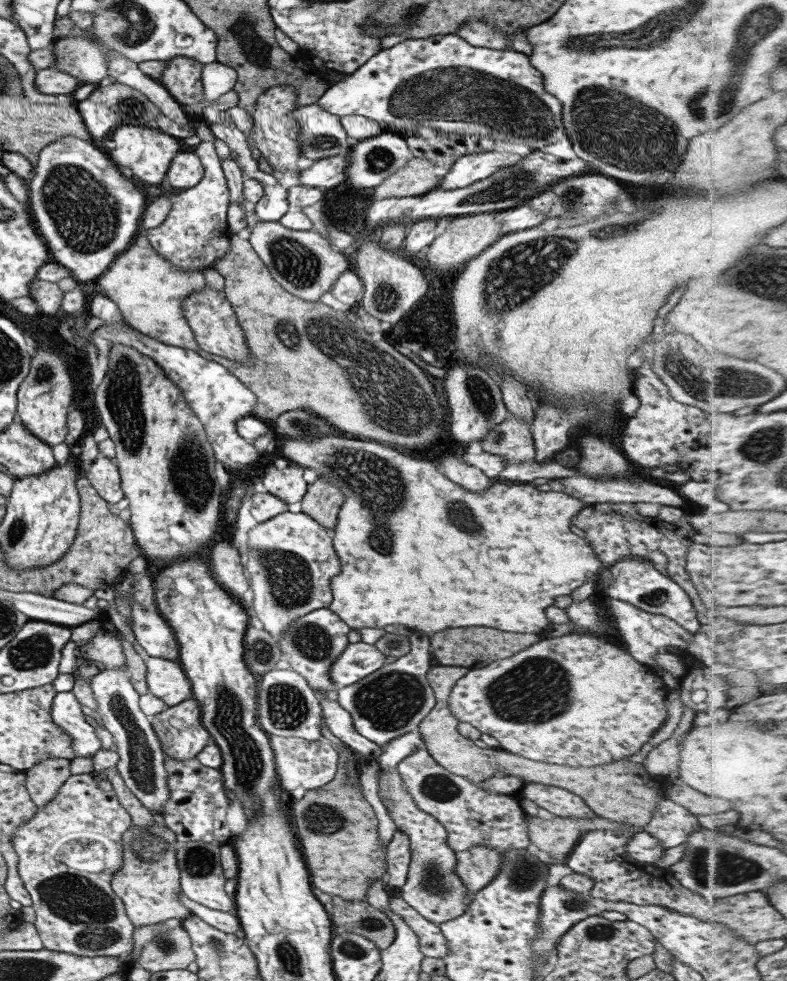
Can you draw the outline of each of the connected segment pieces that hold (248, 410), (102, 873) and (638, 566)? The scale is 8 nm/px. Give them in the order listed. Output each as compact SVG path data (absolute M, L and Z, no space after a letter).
M96 295L87 299L84 313L87 316L95 316L95 318L103 320L103 324L111 328L111 331L103 334L93 333L89 342L90 355L103 352L107 357L109 349L113 345L127 345L144 354L145 357L149 357L163 369L164 375L172 380L180 390L184 396L184 402L187 403L188 408L193 411L193 414L203 425L203 434L211 445L214 460L220 462L231 477L257 460L260 454L251 442L247 442L237 435L235 428L235 421L252 414L255 395L231 371L219 363L203 358L195 351L169 346L137 332L123 322L119 310L109 298Z
M92 772L89 774L75 774L75 776L69 776L69 778L61 784L61 787L58 788L57 794L51 799L51 802L46 802L45 806L37 806L35 814L27 822L17 826L13 831L11 844L18 858L17 872L32 900L34 916L32 923L39 933L43 949L60 953L76 954L77 956L84 957L100 956L129 959L131 955L134 926L125 915L122 900L112 891L110 880L114 872L122 867L122 834L129 828L132 822L127 811L117 800L115 793L113 794L113 791L112 786L109 786L108 780L103 780L103 776L98 776L97 773Z
M637 557L622 558L615 564L611 564L607 569L611 572L610 585L606 585L602 580L597 579L597 590L601 595L605 595L609 599L614 598L628 602L651 614L663 615L675 621L689 634L700 636L704 628L699 622L687 593L667 575L654 569L654 565L649 560Z

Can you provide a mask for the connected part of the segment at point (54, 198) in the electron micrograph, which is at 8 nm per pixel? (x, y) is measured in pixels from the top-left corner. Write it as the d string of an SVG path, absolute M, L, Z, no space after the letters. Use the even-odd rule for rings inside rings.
M62 136L57 140L54 140L51 144L44 146L39 155L37 155L37 163L33 167L35 175L31 179L27 179L25 186L27 186L27 196L28 196L28 212L30 214L30 220L35 227L36 234L43 238L43 242L46 243L48 252L50 256L53 256L51 262L55 262L64 266L65 269L70 270L70 277L73 278L79 286L81 287L87 280L96 280L98 276L110 268L110 264L114 262L115 258L119 256L126 248L133 242L135 236L137 236L137 227L139 227L139 221L141 221L141 215L145 210L146 199L145 195L148 191L143 185L136 184L131 180L131 178L125 178L115 166L113 162L103 153L99 151L93 142L81 140L80 138L75 138L72 136Z

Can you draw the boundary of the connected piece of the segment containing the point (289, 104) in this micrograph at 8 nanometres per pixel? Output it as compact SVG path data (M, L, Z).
M275 85L265 89L257 98L254 109L249 112L252 122L251 142L259 150L261 156L268 161L269 167L275 171L293 171L298 174L297 160L299 160L300 144L298 138L300 135L300 126L293 118L292 112L297 109L296 92L289 85Z

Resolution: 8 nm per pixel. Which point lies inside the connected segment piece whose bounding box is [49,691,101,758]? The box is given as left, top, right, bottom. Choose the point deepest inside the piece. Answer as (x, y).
(65, 712)

